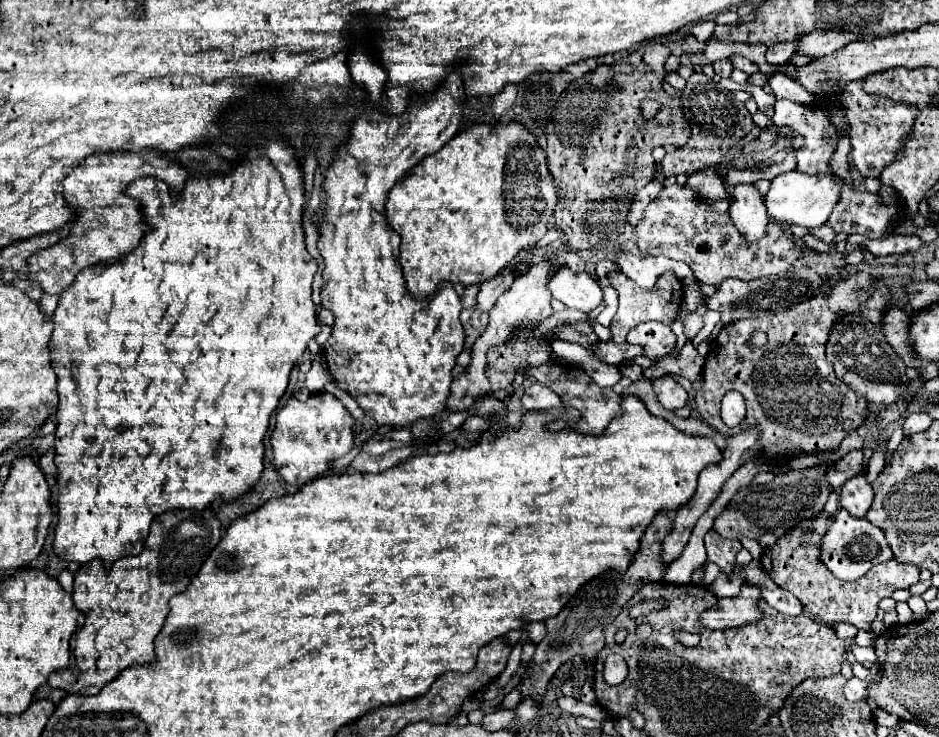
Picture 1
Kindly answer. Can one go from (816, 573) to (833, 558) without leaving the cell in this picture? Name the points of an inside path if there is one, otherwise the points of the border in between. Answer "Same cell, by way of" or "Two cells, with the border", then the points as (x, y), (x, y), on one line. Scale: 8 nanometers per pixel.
Two cells, with the border (827, 532), (821, 541), (821, 563), (824, 563), (825, 567), (828, 567), (828, 570), (840, 580), (850, 581)

